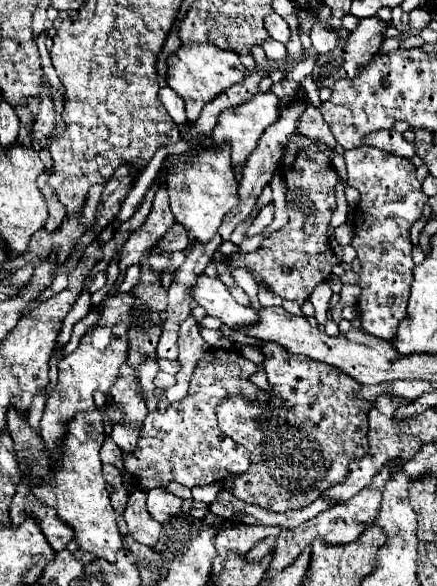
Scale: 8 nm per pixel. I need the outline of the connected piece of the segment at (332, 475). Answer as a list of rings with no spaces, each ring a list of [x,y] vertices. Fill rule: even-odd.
[[[263,343],[261,349],[263,349],[263,353],[265,353],[265,357],[267,357],[265,363],[263,363],[263,367],[265,367],[269,385],[273,387],[273,391],[275,391],[279,397],[285,399],[285,405],[283,405],[281,409],[273,411],[271,415],[267,415],[265,419],[261,419],[259,423],[253,423],[253,419],[261,413],[261,409],[263,409],[265,405],[261,405],[261,407],[249,405],[241,395],[231,397],[231,399],[225,401],[225,403],[219,403],[219,407],[217,407],[217,417],[219,417],[219,427],[221,427],[221,431],[223,431],[225,435],[229,435],[233,441],[241,443],[241,445],[251,453],[251,467],[249,467],[249,471],[243,473],[243,475],[239,475],[239,477],[233,481],[233,485],[231,485],[231,487],[225,487],[225,489],[227,489],[229,493],[233,493],[235,497],[239,497],[241,501],[245,501],[245,503],[259,505],[259,507],[265,507],[265,509],[269,509],[269,511],[281,513],[281,511],[289,511],[289,509],[307,507],[309,503],[313,503],[313,501],[321,495],[321,491],[325,491],[325,489],[329,489],[329,487],[333,487],[333,485],[337,485],[337,483],[343,483],[343,481],[347,479],[347,475],[349,475],[349,463],[355,461],[355,459],[365,457],[365,453],[367,453],[367,421],[369,421],[367,415],[369,415],[371,405],[359,397],[361,385],[359,385],[355,379],[349,379],[347,375],[337,373],[333,367],[329,367],[329,365],[325,365],[325,363],[317,363],[317,361],[313,361],[313,359],[305,359],[303,355],[293,355],[293,353],[285,351],[285,347],[281,347],[281,345],[277,345],[277,343]]]

